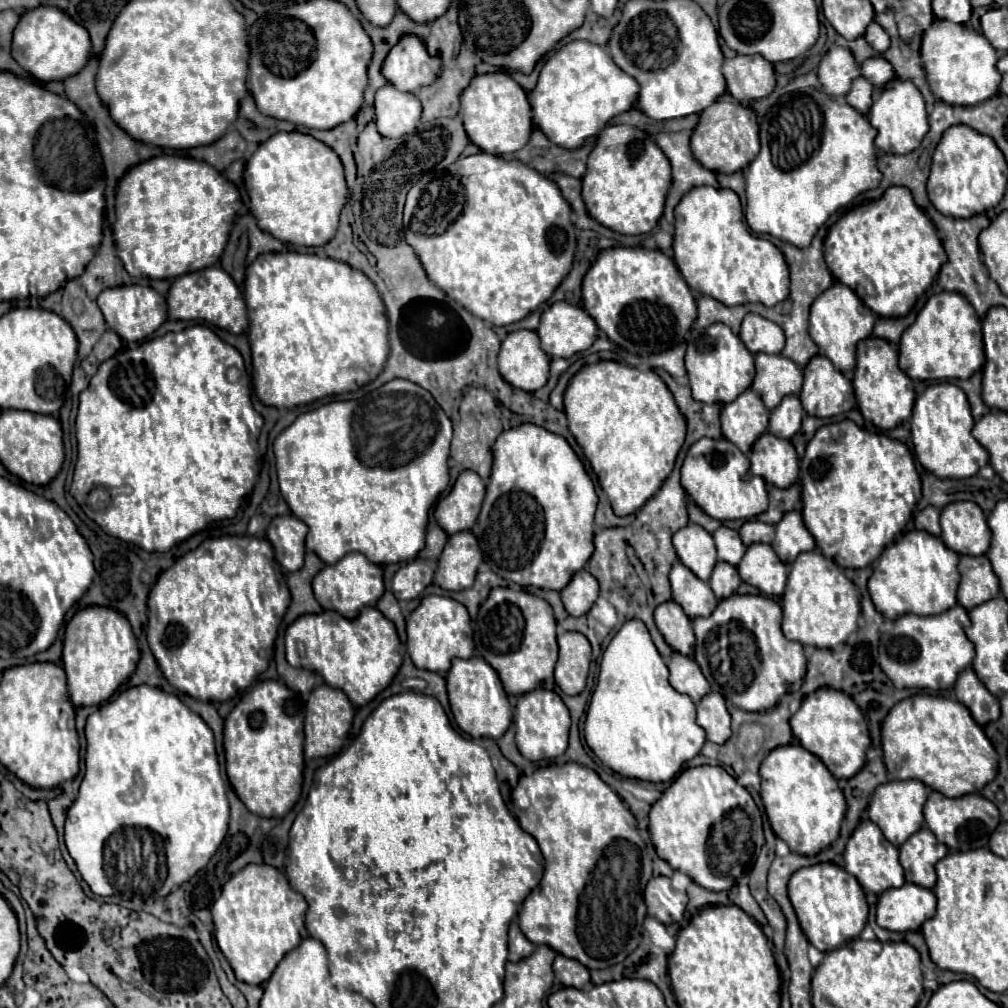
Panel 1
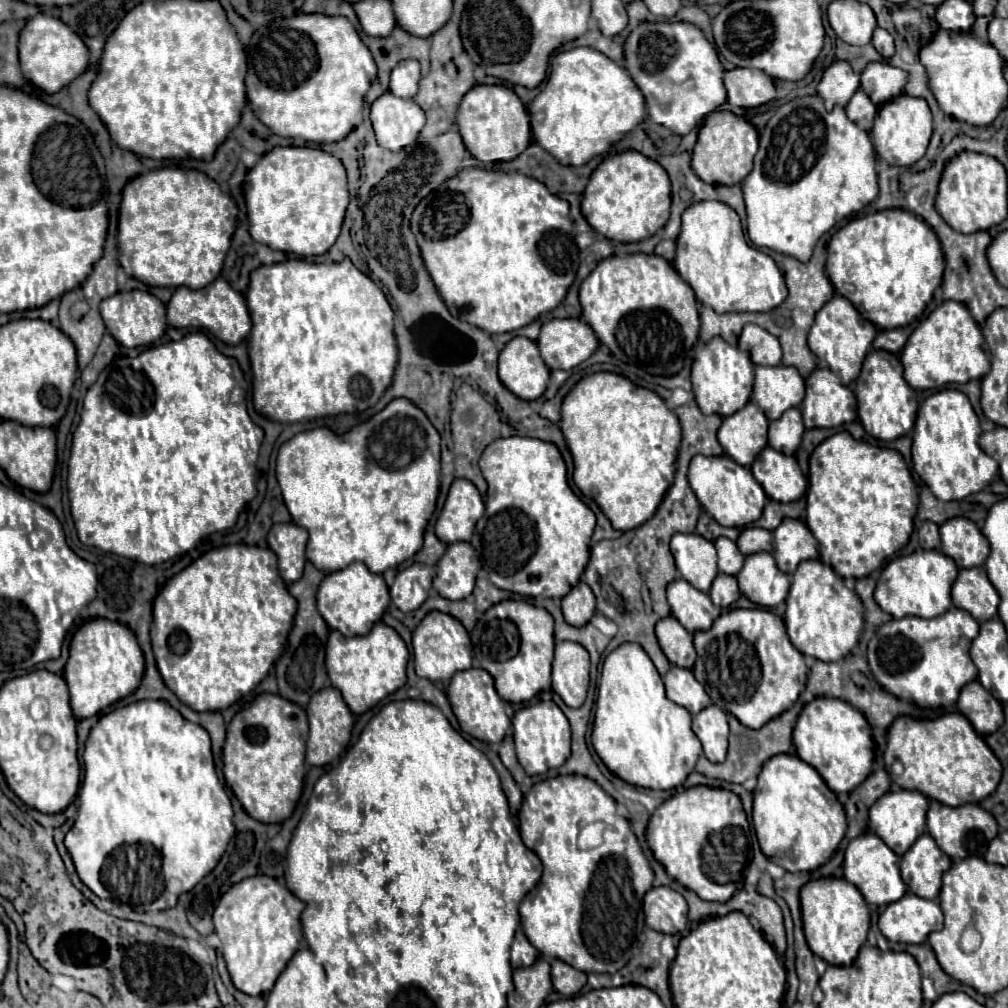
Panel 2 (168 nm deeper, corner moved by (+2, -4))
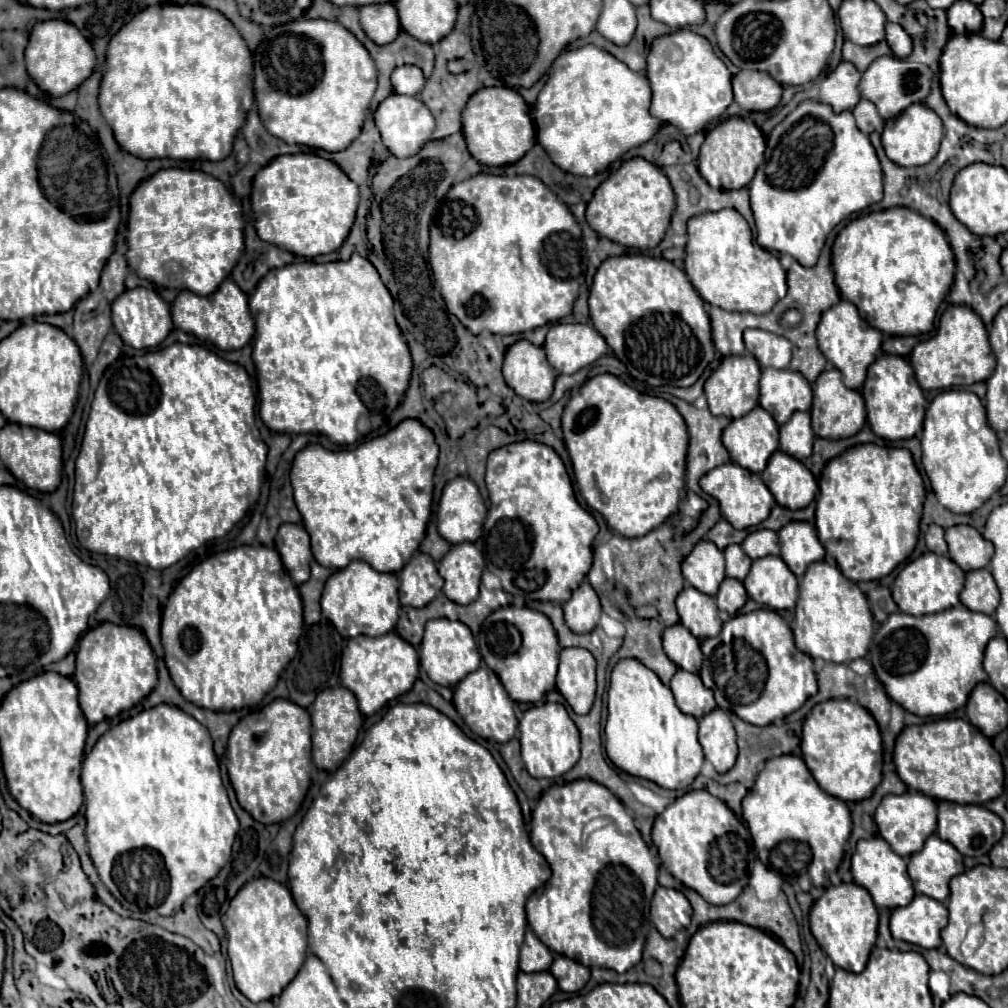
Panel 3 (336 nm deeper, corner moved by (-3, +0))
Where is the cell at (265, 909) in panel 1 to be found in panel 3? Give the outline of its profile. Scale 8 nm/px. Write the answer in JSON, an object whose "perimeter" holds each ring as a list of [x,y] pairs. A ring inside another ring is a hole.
{"perimeter":[[[254,878],[230,902],[222,922],[228,934],[228,956],[236,988],[250,1002],[280,996],[302,968],[308,948],[308,922],[296,908],[290,890],[276,880]]]}

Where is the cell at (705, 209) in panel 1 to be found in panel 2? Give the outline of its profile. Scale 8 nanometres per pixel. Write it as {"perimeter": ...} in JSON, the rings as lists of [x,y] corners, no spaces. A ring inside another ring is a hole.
{"perimeter":[[[705,200],[705,202],[695,202],[693,206],[689,206],[685,210],[681,234],[677,238],[677,254],[675,254],[673,266],[679,272],[679,276],[693,288],[697,300],[705,306],[711,306],[717,314],[725,314],[725,312],[769,312],[769,310],[777,308],[787,298],[785,278],[783,278],[781,270],[777,268],[775,260],[769,254],[747,244],[737,212],[725,202]]]}

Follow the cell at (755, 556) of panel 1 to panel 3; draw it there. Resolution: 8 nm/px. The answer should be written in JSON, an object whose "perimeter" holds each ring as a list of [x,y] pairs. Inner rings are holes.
{"perimeter":[[[764,556],[752,562],[750,574],[744,580],[752,600],[772,608],[790,610],[798,600],[798,582],[780,556]]]}

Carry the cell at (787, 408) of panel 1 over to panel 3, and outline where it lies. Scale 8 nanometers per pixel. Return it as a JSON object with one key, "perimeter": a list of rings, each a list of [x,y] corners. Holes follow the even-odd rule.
{"perimeter":[[[796,412],[786,424],[780,426],[780,450],[792,458],[804,460],[812,454],[814,432],[810,430],[810,414]]]}

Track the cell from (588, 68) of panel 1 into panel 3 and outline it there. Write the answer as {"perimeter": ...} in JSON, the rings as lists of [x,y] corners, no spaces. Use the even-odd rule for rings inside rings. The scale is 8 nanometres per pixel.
{"perimeter":[[[588,44],[562,52],[532,108],[538,144],[564,172],[576,176],[604,172],[622,154],[646,144],[660,130],[662,122],[648,112],[650,98],[652,88],[646,74],[632,72],[598,46]]]}

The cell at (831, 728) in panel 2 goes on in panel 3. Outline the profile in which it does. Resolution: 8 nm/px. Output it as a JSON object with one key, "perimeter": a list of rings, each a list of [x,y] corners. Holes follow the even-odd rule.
{"perimeter":[[[846,698],[842,700],[826,700],[812,708],[808,718],[804,720],[802,730],[802,758],[810,772],[814,774],[814,780],[826,794],[834,794],[834,798],[842,798],[842,802],[860,802],[862,798],[870,798],[874,794],[878,782],[882,780],[882,738],[880,728],[872,714],[858,706],[856,702],[850,702]]]}

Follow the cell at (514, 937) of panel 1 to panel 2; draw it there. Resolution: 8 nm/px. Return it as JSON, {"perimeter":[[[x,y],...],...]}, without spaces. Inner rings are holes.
{"perimeter":[[[517,928],[515,932],[515,940],[511,944],[511,966],[513,968],[525,968],[531,966],[537,960],[539,952],[531,946],[531,942],[525,938],[523,930]]]}

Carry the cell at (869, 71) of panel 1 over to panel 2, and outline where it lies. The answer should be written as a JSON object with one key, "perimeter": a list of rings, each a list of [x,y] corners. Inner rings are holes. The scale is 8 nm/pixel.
{"perimeter":[[[871,62],[861,72],[861,88],[869,94],[873,104],[881,106],[903,92],[907,72],[887,62]]]}

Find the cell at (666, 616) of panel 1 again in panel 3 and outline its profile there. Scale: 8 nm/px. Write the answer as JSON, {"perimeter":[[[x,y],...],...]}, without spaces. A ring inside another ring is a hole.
{"perimeter":[[[674,624],[664,630],[664,650],[668,658],[686,672],[700,672],[702,666],[702,650],[700,642],[686,630],[682,624]]]}

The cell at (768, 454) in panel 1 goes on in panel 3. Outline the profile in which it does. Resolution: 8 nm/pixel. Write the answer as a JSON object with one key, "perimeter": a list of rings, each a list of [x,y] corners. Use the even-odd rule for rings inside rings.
{"perimeter":[[[780,450],[774,452],[768,460],[766,470],[762,472],[762,480],[766,482],[776,502],[788,510],[806,508],[818,494],[818,484],[812,472],[802,462],[782,454]]]}

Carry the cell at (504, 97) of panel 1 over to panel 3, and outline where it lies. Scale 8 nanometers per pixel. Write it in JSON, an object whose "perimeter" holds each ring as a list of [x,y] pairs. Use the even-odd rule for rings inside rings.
{"perimeter":[[[506,86],[482,88],[470,96],[462,112],[462,132],[470,154],[486,166],[514,164],[536,144],[528,104],[516,90]]]}

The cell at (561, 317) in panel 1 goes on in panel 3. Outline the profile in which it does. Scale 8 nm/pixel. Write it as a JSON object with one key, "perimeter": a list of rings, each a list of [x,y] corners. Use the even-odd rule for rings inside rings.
{"perimeter":[[[554,324],[544,350],[558,374],[574,374],[608,354],[608,344],[590,324]]]}

